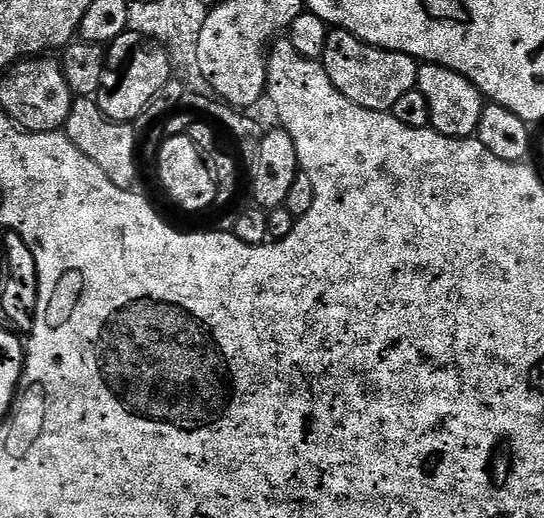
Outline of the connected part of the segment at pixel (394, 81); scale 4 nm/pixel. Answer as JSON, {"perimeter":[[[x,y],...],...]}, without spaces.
{"perimeter":[[[330,29],[323,65],[342,98],[359,104],[359,108],[389,112],[406,92],[417,89],[418,59],[367,44],[346,30]]]}

